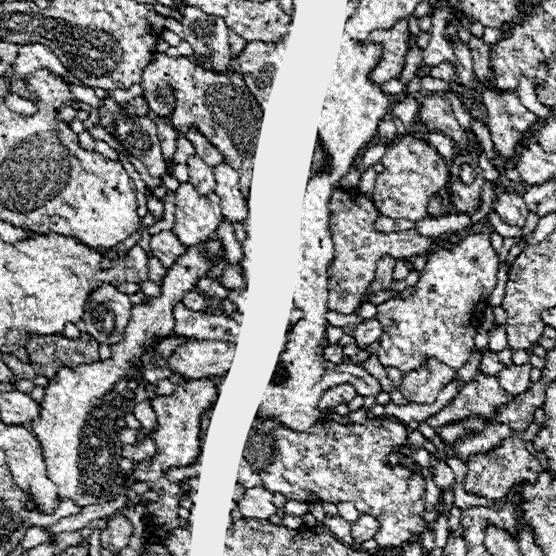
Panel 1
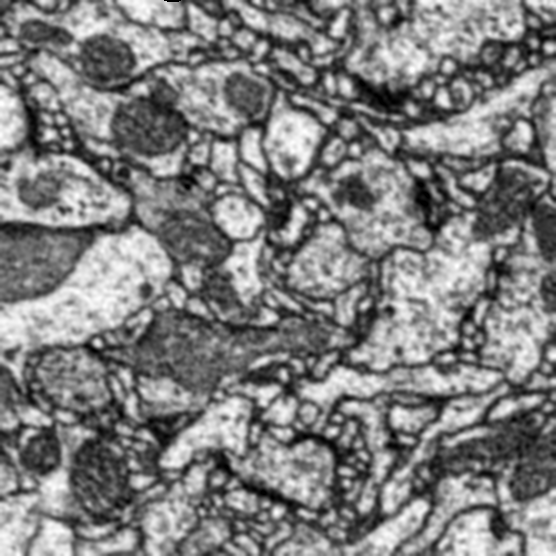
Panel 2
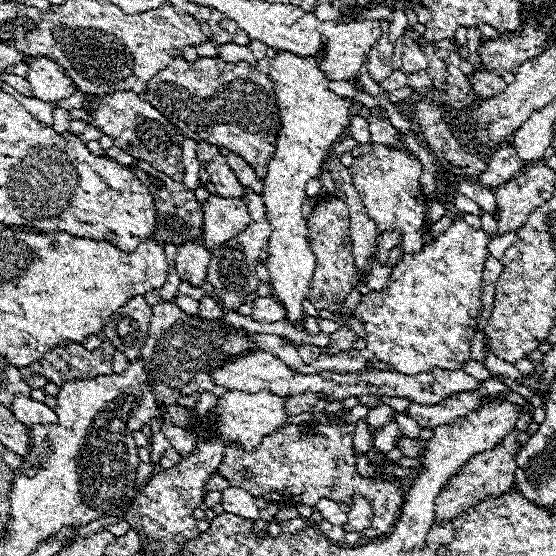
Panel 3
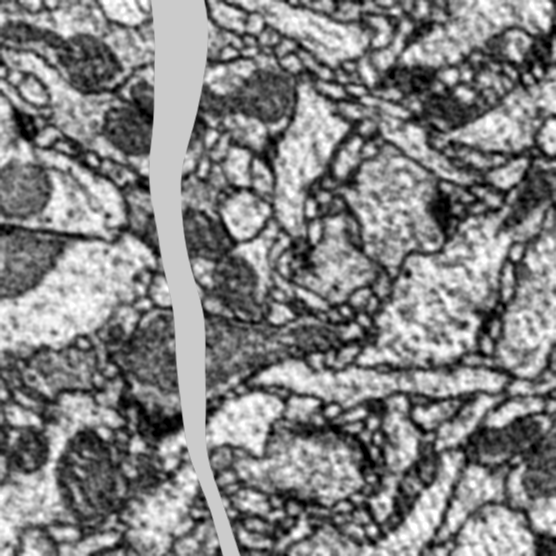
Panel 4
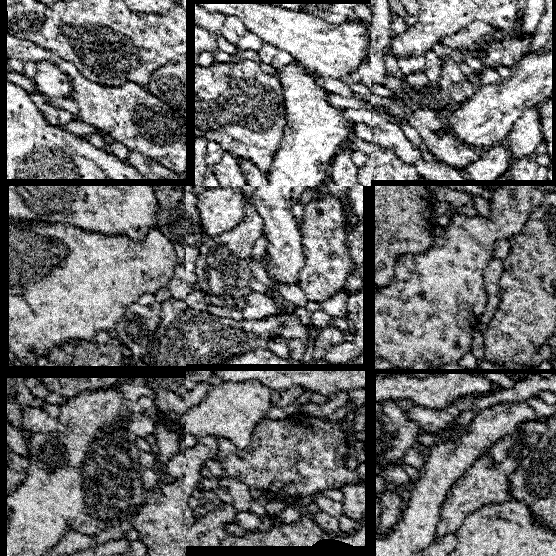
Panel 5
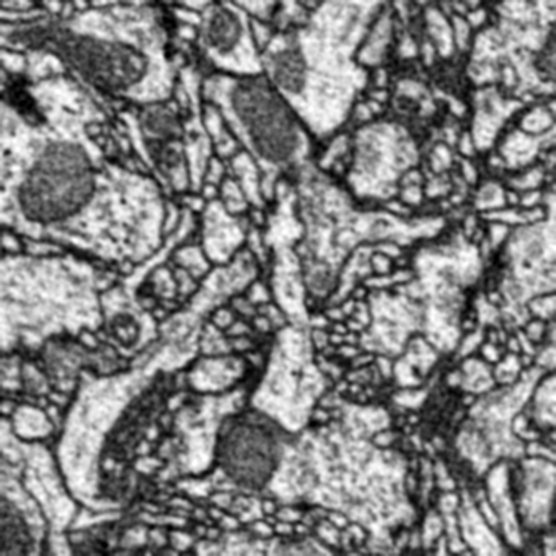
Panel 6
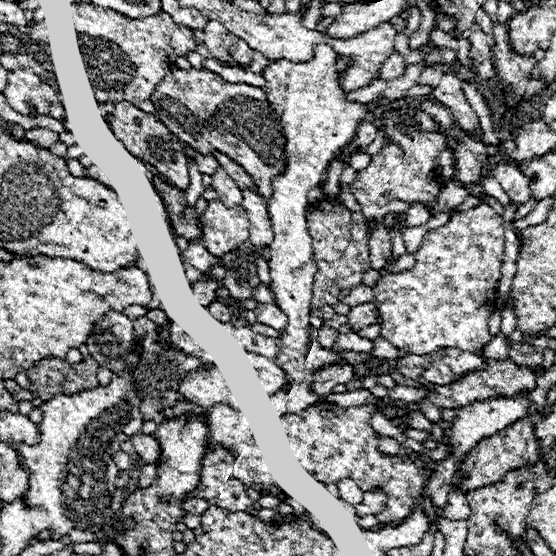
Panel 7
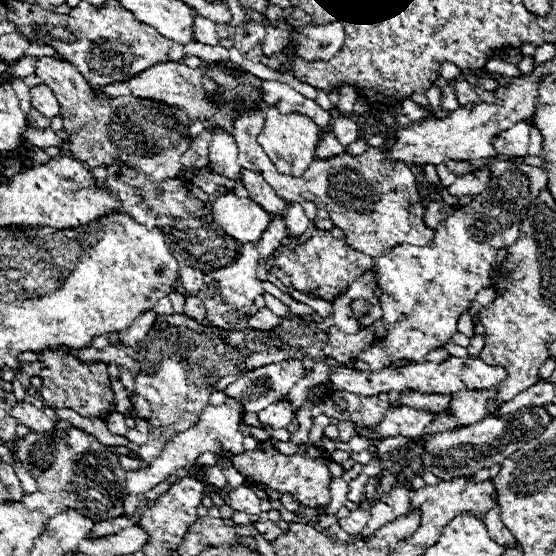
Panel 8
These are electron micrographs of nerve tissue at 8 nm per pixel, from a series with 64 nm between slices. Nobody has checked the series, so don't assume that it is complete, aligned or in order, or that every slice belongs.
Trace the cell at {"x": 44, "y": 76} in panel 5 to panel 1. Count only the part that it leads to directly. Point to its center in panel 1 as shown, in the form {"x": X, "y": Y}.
{"x": 30, "y": 58}

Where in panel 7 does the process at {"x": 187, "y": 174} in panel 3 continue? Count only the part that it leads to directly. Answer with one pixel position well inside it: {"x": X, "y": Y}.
{"x": 193, "y": 195}

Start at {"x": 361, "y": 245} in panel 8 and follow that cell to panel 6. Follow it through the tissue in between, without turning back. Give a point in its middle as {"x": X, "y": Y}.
{"x": 384, "y": 152}

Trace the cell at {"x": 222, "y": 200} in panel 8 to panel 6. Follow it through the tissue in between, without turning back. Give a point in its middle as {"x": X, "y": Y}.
{"x": 223, "y": 235}

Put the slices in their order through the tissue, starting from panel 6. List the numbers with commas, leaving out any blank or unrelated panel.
6, 1, 7, 3, 5, 4, 2, 8

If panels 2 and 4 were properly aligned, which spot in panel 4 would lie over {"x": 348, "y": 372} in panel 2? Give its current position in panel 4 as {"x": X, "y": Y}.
{"x": 365, "y": 371}

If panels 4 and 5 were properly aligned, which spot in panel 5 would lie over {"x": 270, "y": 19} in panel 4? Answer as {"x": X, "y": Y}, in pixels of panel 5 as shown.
{"x": 252, "y": 24}

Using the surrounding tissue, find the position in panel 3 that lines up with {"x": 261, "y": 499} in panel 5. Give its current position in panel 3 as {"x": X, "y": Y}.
{"x": 267, "y": 509}

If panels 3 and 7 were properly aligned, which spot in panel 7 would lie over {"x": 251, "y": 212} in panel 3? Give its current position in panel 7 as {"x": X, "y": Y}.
{"x": 254, "y": 220}

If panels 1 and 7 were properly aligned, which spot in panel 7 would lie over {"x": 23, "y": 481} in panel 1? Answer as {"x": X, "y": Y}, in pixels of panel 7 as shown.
{"x": 9, "y": 502}

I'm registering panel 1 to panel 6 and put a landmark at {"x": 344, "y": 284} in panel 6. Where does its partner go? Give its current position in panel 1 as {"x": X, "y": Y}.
{"x": 364, "y": 298}

